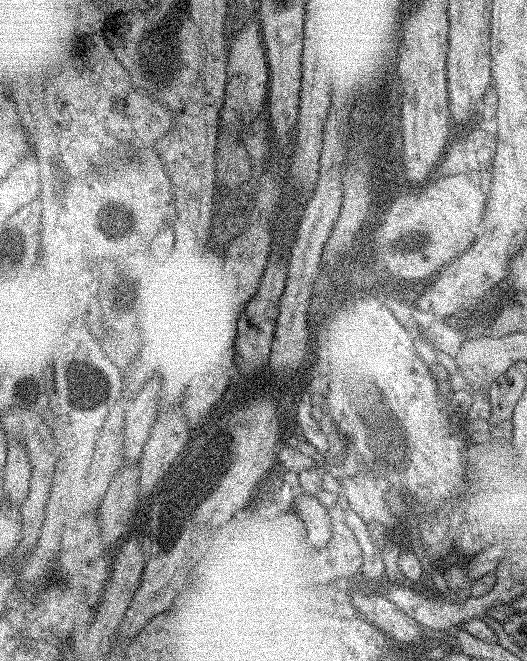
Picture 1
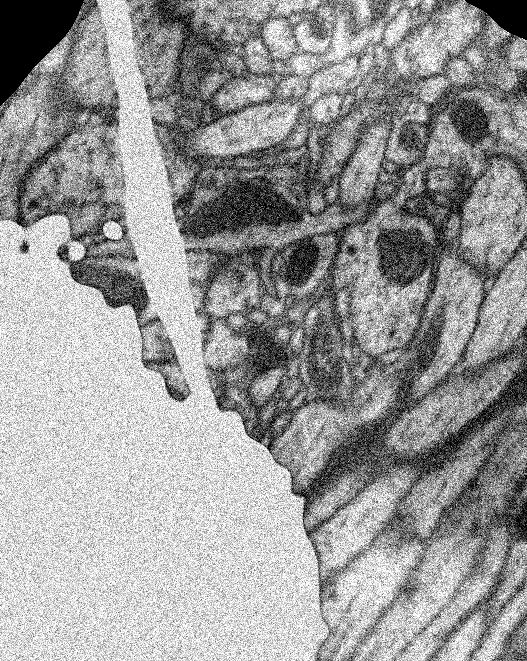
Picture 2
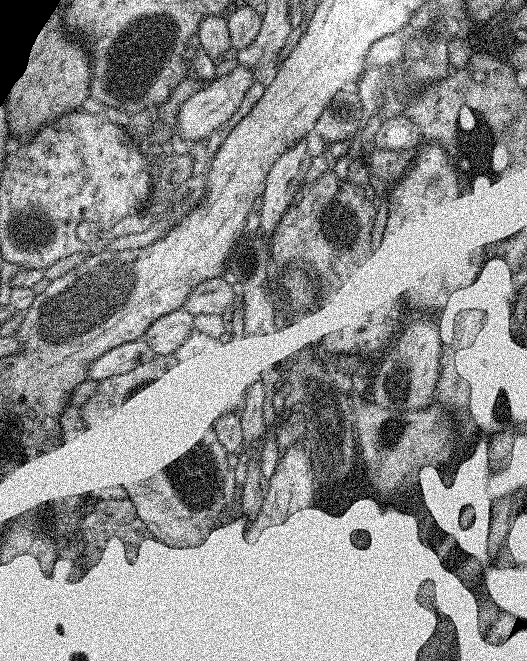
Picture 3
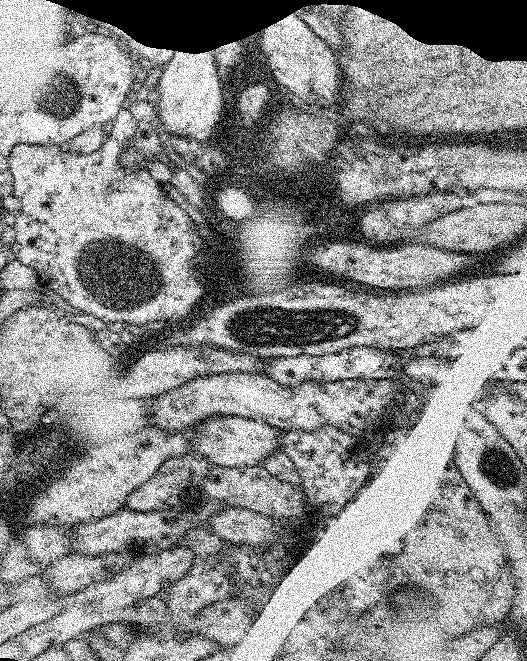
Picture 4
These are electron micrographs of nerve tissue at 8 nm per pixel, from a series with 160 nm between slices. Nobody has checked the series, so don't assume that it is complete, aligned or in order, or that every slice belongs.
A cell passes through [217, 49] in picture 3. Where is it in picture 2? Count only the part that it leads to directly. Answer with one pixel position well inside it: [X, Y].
[279, 35]

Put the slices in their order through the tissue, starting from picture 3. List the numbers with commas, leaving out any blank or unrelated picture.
3, 2, 1, 4

